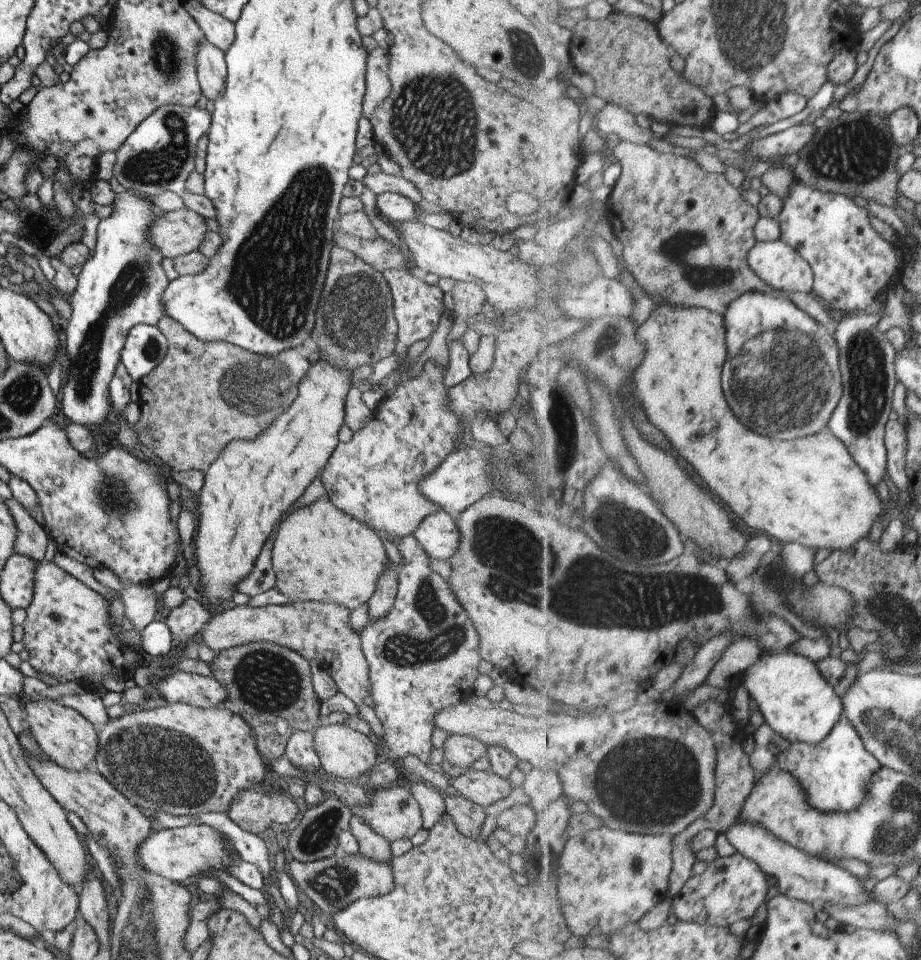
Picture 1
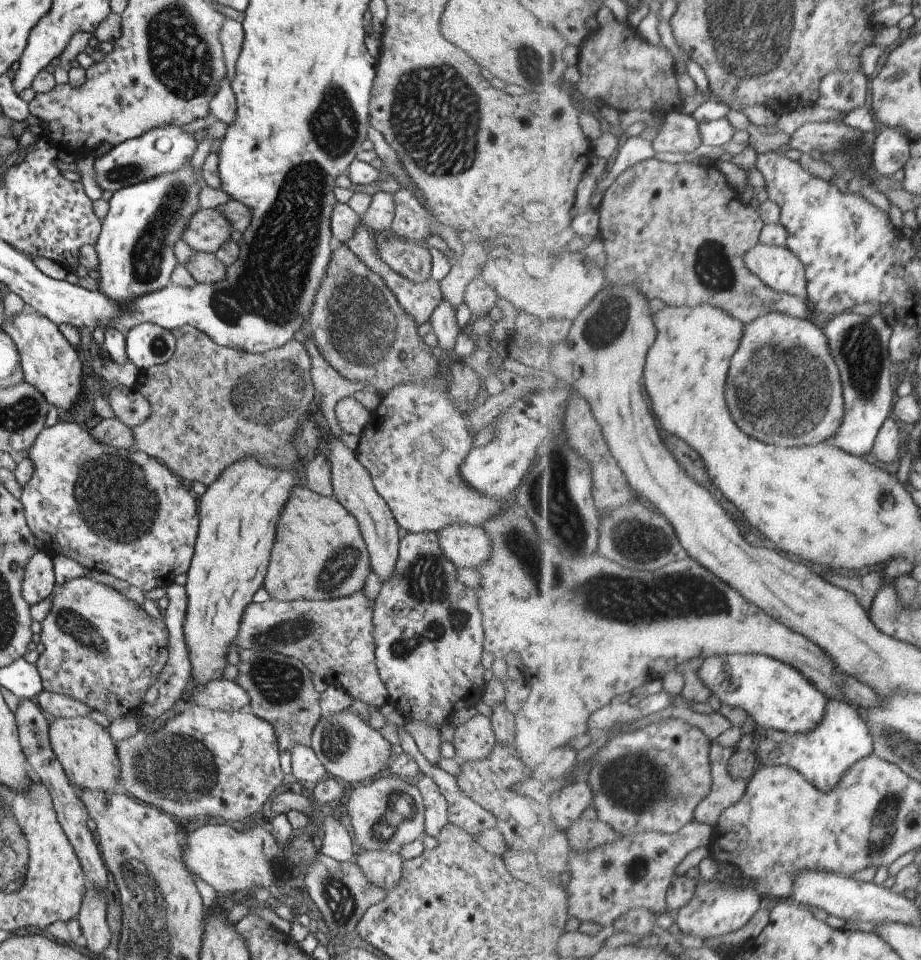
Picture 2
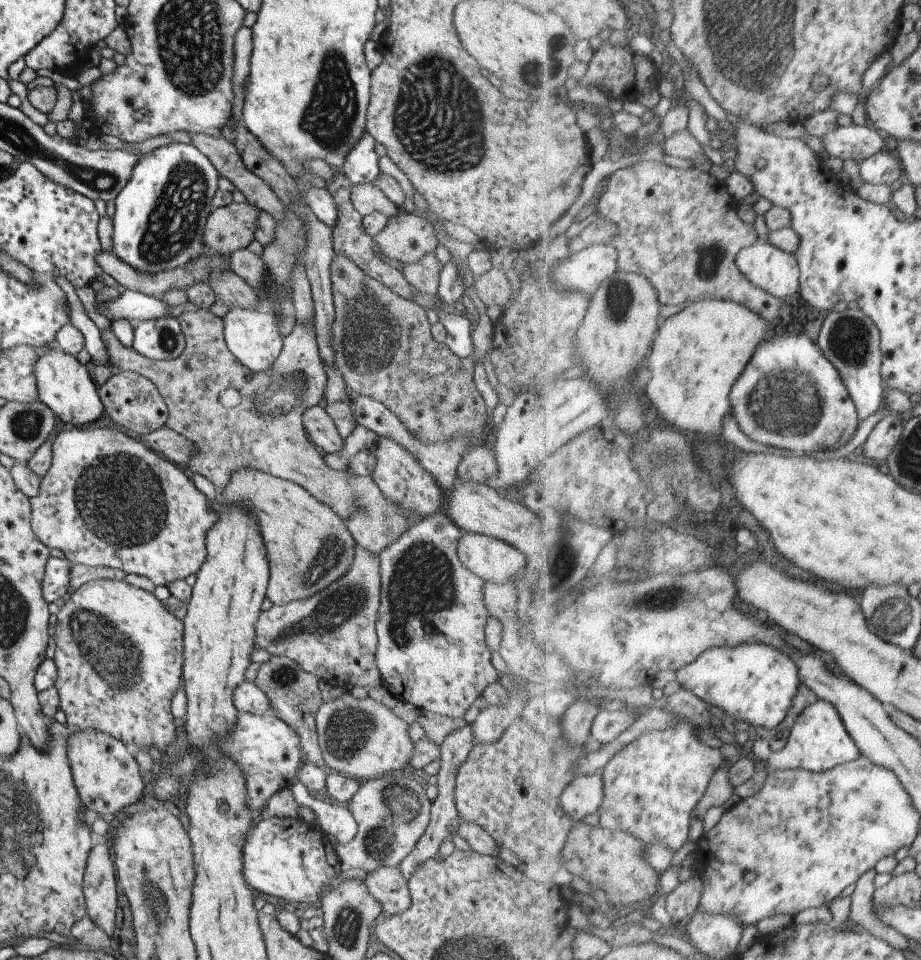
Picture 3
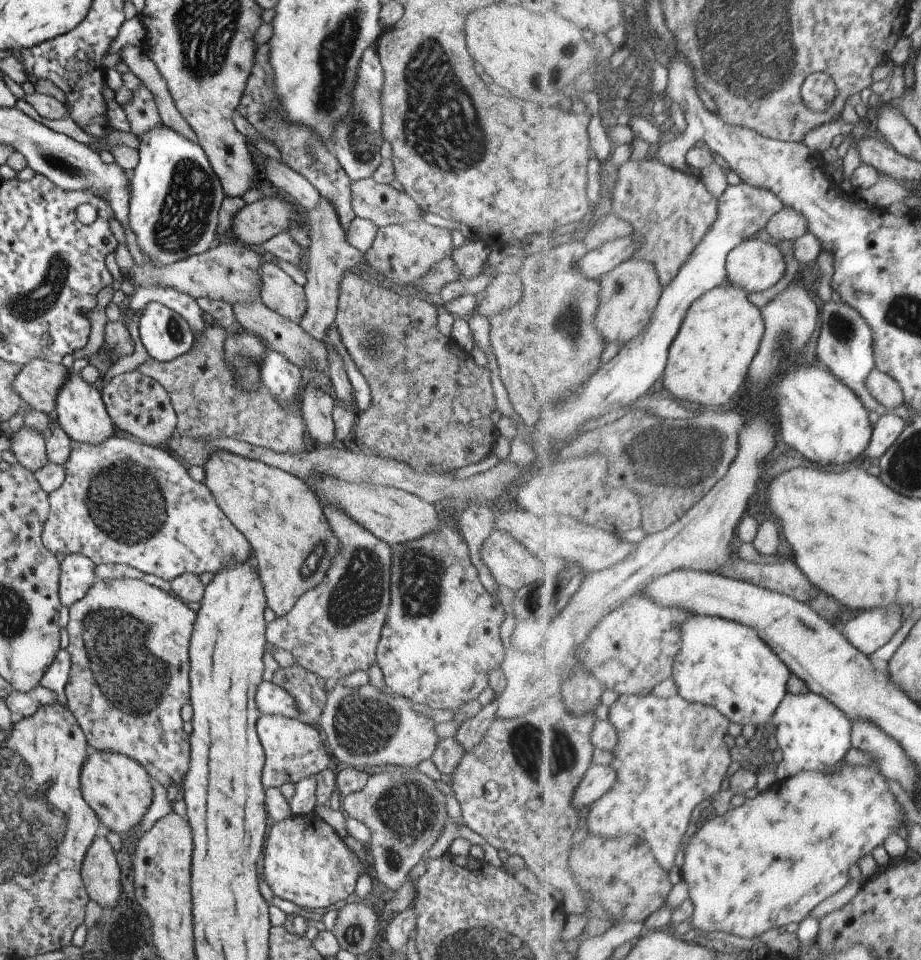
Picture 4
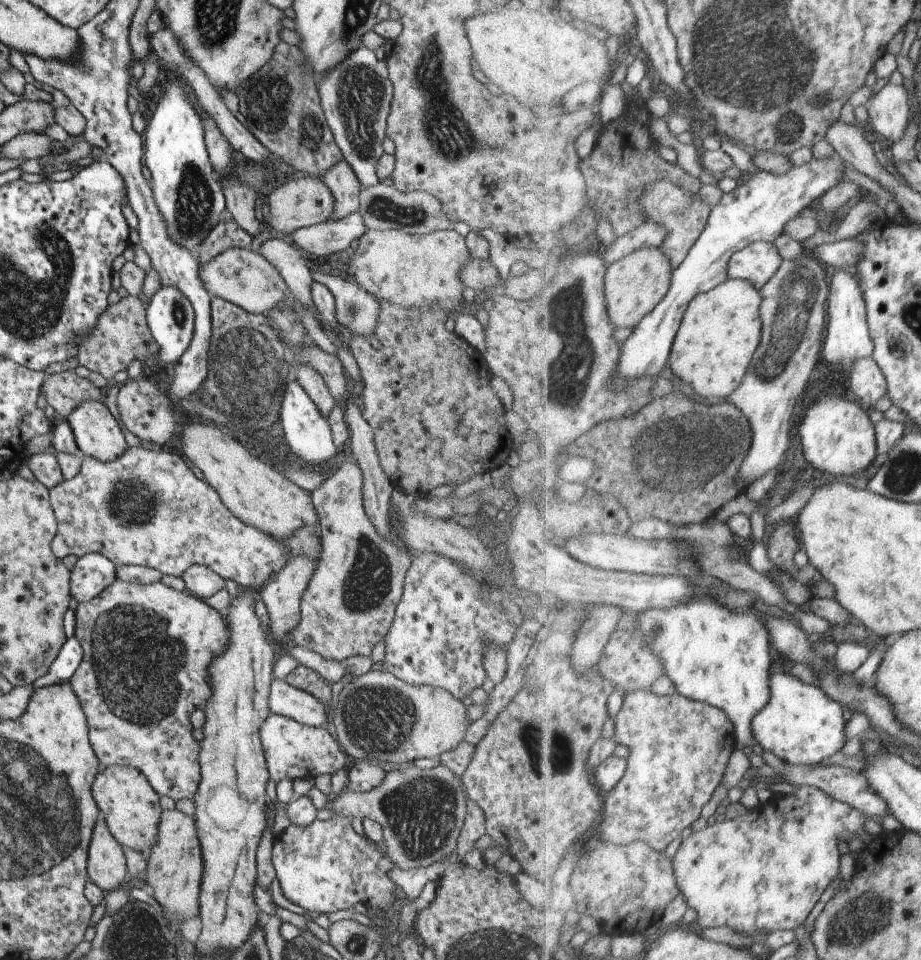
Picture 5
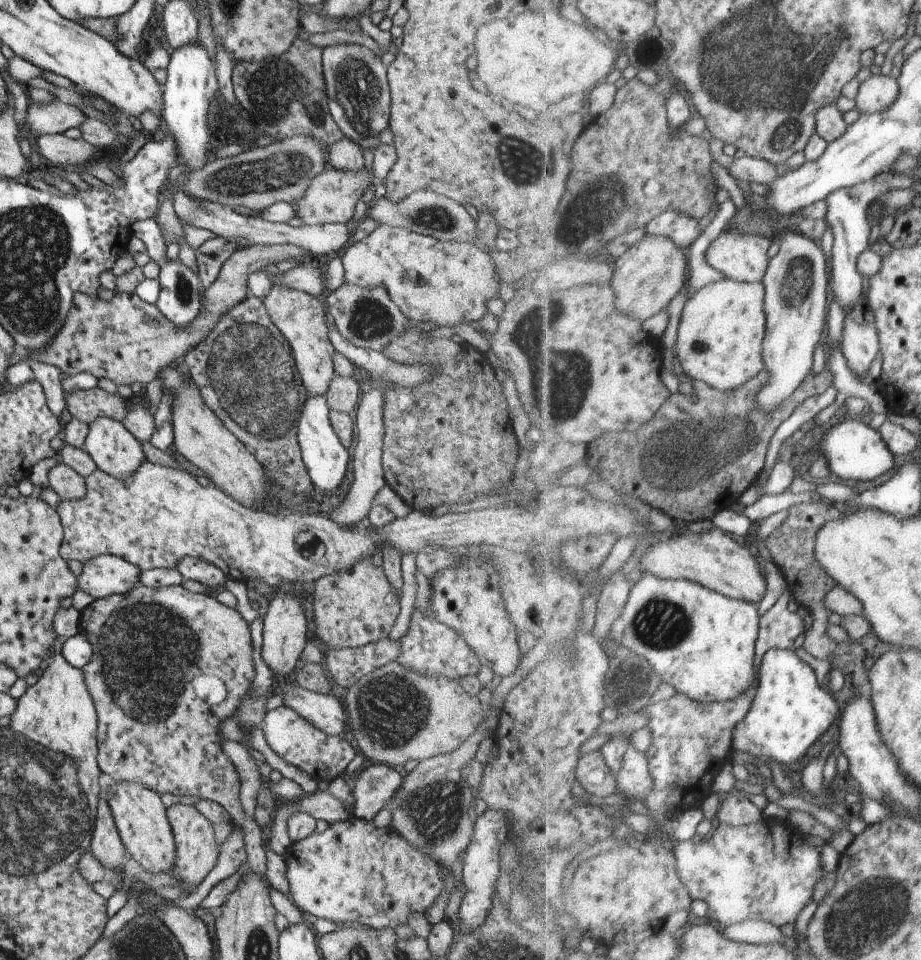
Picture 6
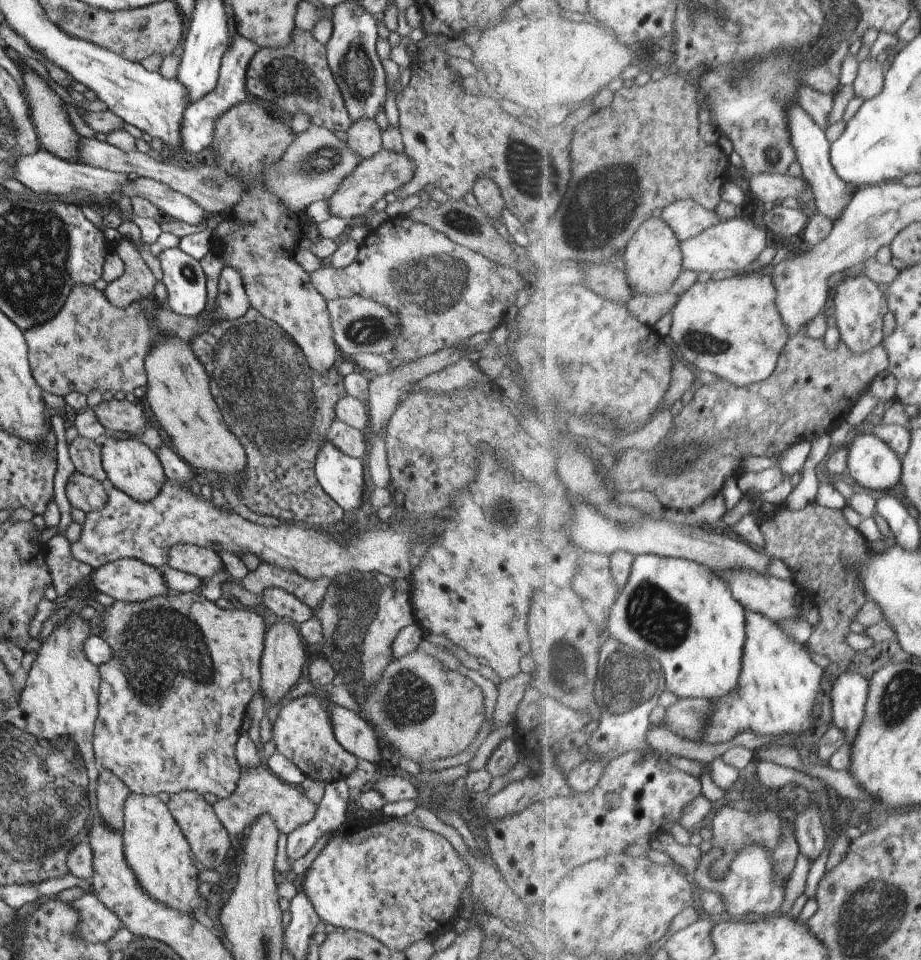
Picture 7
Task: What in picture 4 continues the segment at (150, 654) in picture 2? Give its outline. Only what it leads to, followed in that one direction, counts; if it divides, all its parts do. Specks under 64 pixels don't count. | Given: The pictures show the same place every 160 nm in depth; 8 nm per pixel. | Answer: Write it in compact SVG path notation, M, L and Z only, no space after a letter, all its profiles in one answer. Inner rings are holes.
M128 578L95 581L87 590L85 596L70 604L68 609L69 619L66 624L68 645L66 649L70 656L70 669L64 686L65 704L81 727L89 750L121 753L138 762L147 771L154 784L158 782L163 788L167 788L169 784L179 786L183 782L183 778L185 778L185 772L188 770L190 761L187 734L181 730L183 721L180 717L180 710L188 704L190 689L188 681L188 646L194 628L196 612L189 609L187 604L181 602L171 592L163 591L139 579Z

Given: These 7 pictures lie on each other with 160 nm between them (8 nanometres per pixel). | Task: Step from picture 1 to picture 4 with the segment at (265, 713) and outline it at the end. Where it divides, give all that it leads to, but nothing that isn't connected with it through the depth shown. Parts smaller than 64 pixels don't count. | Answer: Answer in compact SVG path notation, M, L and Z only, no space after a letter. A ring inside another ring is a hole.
M295 664L295 666L277 668L270 681L284 688L284 691L295 699L301 716L307 716L309 720L313 720L314 724L311 726L315 727L325 706L327 696L323 689L325 679Z

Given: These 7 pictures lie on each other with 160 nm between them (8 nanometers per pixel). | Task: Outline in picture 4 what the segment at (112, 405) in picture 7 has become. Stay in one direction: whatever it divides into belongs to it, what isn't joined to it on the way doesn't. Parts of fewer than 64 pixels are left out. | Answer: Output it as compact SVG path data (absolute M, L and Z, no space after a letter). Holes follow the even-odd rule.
M33 359L20 367L12 382L14 391L31 409L52 416L59 389L68 376L61 363Z

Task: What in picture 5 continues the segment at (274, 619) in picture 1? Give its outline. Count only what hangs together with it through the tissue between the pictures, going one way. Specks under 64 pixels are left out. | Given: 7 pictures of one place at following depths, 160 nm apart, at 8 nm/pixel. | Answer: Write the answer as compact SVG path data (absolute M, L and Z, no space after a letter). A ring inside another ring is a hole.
M349 454L344 462L310 494L317 515L317 532L321 552L306 589L300 598L300 620L287 634L289 643L308 648L324 659L343 660L347 656L369 655L371 648L384 640L397 603L402 582L412 561L411 553L395 548L375 532L362 505L362 472Z

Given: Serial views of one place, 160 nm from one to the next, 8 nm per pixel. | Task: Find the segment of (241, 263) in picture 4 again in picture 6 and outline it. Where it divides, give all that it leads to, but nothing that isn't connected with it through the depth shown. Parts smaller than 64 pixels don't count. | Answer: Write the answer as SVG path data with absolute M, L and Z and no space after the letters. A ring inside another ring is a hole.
M313 260L307 261L305 265L297 265L292 270L285 271L270 278L271 284L283 283L290 289L297 289L312 297L322 298L325 296L326 288L323 276Z

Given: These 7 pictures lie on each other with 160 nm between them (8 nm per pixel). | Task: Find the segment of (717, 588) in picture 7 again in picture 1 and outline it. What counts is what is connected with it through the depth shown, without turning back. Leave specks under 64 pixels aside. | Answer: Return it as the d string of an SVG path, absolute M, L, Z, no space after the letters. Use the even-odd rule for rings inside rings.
M791 652L761 654L742 677L739 683L757 704L764 722L789 744L821 742L843 716L844 703L836 687L805 656Z

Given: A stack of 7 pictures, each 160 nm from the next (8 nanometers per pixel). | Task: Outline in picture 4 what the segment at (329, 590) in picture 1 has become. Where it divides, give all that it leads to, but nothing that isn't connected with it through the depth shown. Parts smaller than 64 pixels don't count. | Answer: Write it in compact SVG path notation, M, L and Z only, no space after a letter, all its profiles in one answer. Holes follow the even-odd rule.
M227 451L210 452L202 467L205 486L215 499L215 504L247 538L252 548L251 561L263 587L266 607L274 612L275 617L285 616L306 590L321 582L331 559L337 554L338 540L325 520L319 500L307 484L295 475Z

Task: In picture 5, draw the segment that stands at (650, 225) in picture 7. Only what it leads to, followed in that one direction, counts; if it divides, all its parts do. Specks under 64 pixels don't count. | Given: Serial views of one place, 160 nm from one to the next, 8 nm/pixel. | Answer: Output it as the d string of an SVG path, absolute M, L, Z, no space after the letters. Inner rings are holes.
M645 247L607 265L604 282L608 315L616 328L636 327L668 295L674 268L660 247Z

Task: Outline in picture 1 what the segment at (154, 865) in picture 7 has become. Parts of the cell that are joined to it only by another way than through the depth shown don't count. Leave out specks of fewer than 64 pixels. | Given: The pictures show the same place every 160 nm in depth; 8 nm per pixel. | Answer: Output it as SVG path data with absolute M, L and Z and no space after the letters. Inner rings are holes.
M34 697L25 704L23 714L27 729L30 730L45 757L68 771L81 772L93 767L97 754L96 729L75 709L64 707L55 700Z

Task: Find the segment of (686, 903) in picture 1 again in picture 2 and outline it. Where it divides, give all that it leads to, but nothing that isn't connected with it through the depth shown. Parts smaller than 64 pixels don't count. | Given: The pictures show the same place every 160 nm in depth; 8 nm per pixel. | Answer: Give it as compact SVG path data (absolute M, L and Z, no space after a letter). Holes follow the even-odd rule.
M717 878L702 880L702 886L698 889L697 896L687 906L678 911L676 926L682 934L689 934L695 938L713 938L713 936L725 936L729 932L737 932L762 908L760 896L753 886L747 888L735 885L723 885Z

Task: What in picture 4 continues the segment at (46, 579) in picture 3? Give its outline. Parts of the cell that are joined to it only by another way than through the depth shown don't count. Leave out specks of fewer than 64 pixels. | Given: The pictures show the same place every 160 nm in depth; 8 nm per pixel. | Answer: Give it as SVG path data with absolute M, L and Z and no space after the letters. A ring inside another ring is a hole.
M82 554L64 556L60 563L58 597L63 606L69 606L85 596L89 587L97 581L96 564Z

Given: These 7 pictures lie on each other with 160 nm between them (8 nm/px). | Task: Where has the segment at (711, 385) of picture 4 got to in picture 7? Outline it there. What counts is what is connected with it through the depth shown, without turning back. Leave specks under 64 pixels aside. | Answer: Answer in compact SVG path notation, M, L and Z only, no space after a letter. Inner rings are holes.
M747 273L740 277L715 276L706 282L695 283L680 295L674 306L669 338L680 350L683 358L694 364L697 370L712 372L733 383L735 387L767 381L776 371L778 360L792 337L785 326L777 299L778 290L771 273Z

